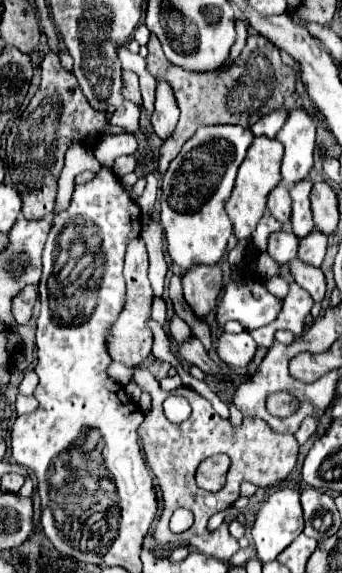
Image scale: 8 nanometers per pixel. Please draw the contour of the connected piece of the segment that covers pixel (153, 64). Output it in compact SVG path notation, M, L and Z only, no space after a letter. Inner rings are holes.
M157 35L149 37L147 43L149 55L147 55L147 69L153 77L157 79L165 79L169 81L169 85L173 87L173 93L177 97L179 109L181 109L181 117L179 117L179 147L173 149L173 159L177 155L177 151L181 149L181 143L185 143L201 125L213 125L213 123L235 123L241 127L249 127L249 123L255 123L261 115L267 115L271 111L277 111L283 107L285 99L291 97L295 93L295 83L297 83L297 73L287 67L281 61L281 55L277 53L277 47L273 47L273 43L269 43L269 39L261 37L261 35L251 35L247 41L247 47L243 49L243 55L265 55L267 61L273 67L273 79L267 85L263 85L261 81L251 81L247 85L247 93L241 91L243 79L247 77L247 57L241 57L237 65L233 65L233 69L229 73L209 73L209 75L193 75L191 71L185 71L173 63L169 63L169 59L165 59L161 43L157 39ZM259 83L263 87L263 91L259 91ZM209 87L211 87L211 95L209 95Z

